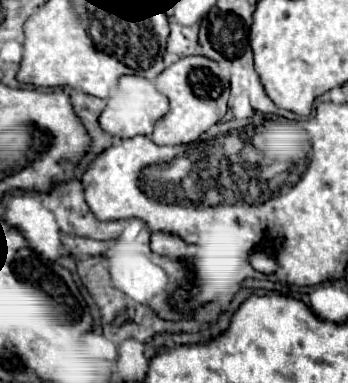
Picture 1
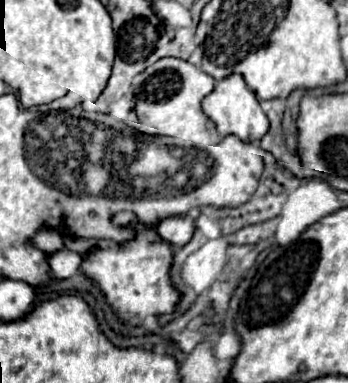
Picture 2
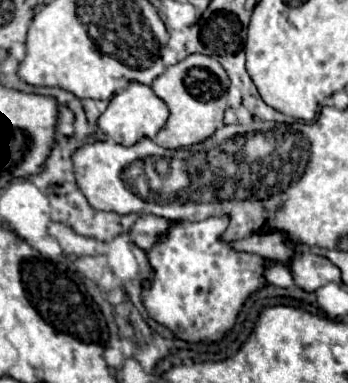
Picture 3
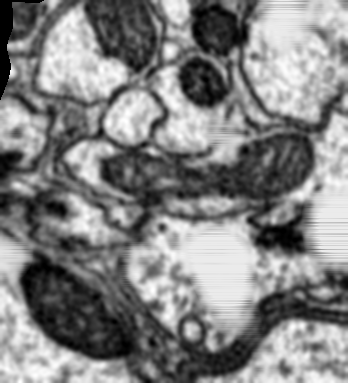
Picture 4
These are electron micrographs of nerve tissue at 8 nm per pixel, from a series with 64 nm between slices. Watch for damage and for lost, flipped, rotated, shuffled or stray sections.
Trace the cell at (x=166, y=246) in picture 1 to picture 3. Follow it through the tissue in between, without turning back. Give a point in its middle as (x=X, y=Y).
(x=146, y=231)

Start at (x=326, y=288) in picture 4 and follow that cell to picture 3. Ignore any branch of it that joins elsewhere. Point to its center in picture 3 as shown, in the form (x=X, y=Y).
(x=310, y=273)

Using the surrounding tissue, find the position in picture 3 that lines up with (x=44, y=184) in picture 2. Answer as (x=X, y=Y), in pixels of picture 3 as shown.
(x=285, y=193)

